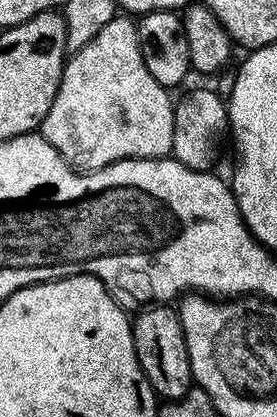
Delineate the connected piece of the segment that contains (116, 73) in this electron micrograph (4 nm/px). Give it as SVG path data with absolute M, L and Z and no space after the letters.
M118 16L66 61L59 92L40 124L39 133L56 148L63 161L82 172L98 170L124 158L163 158L172 155L175 132L175 102L172 97L169 99L169 94L170 91L147 72L147 64L143 64L136 21L129 16Z

